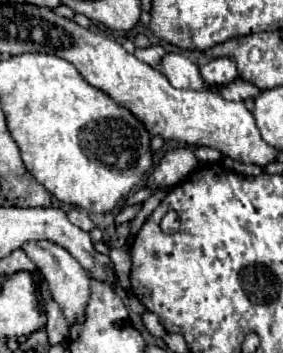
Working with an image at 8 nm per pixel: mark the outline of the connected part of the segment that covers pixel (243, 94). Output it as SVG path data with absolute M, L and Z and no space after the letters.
M236 78L234 82L230 82L222 88L212 88L212 90L218 92L220 96L224 96L226 100L246 100L246 98L256 98L260 94L260 90L254 84L250 84L242 78Z

